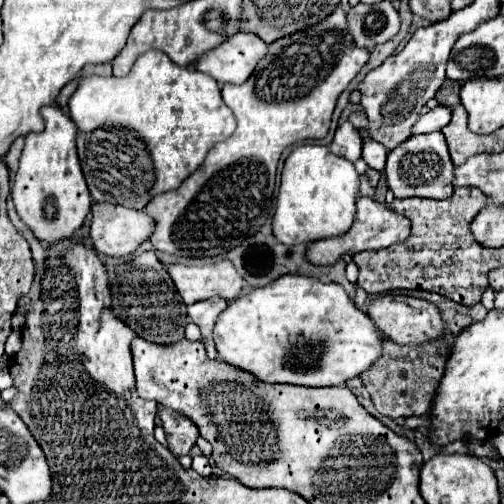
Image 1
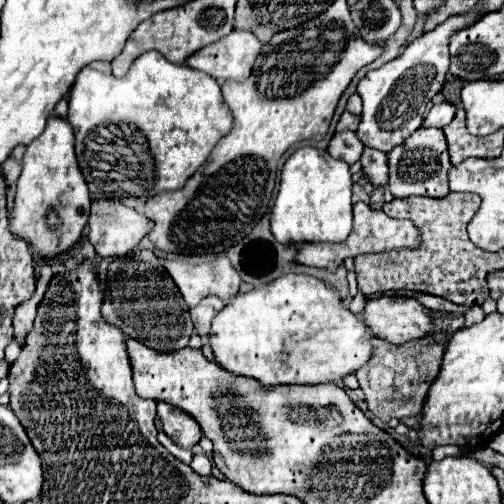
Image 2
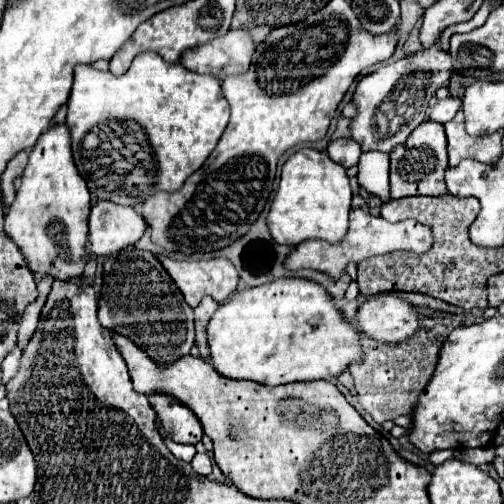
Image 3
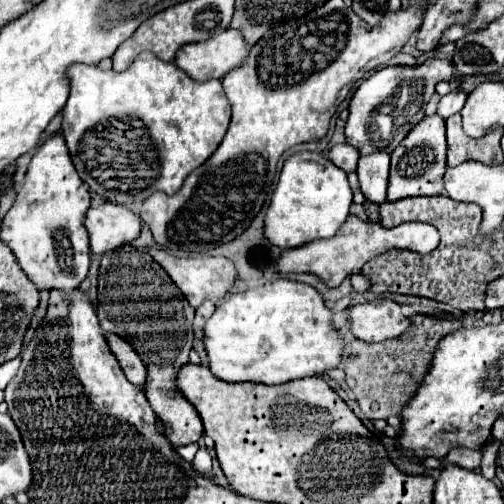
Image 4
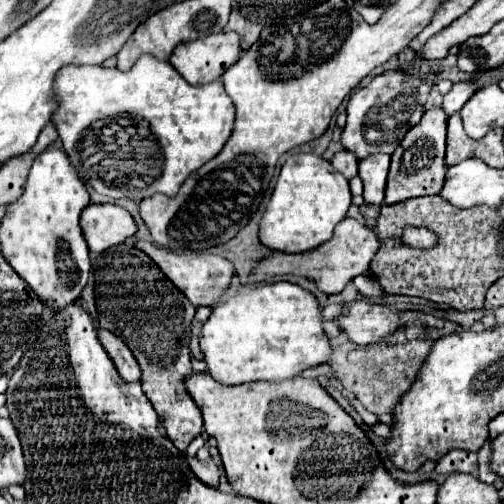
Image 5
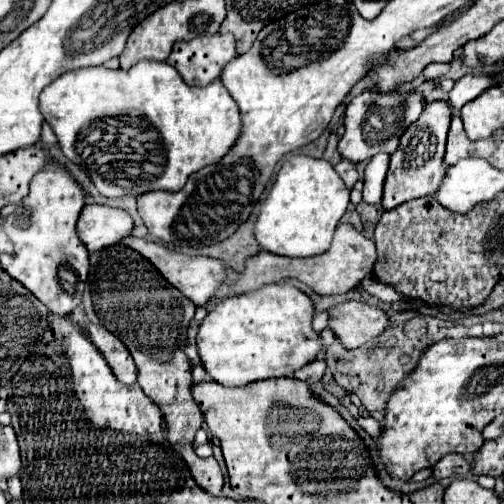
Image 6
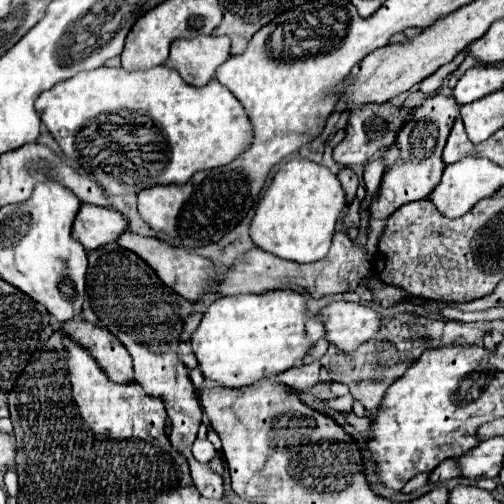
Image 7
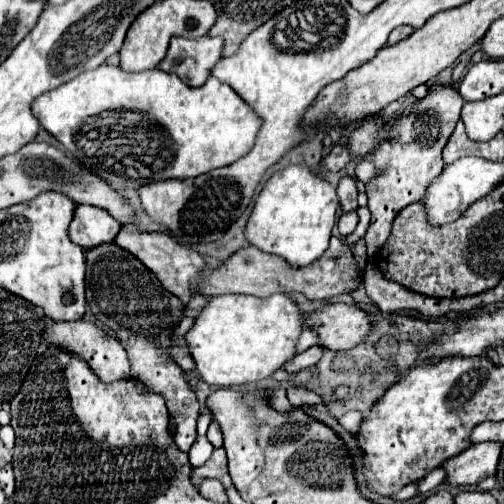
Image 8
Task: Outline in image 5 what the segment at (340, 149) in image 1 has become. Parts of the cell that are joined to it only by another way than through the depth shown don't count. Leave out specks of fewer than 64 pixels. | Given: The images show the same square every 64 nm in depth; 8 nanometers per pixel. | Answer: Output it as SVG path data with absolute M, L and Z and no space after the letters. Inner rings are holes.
M340 150L334 158L332 158L332 166L346 178L352 180L358 174L358 160L352 156L352 152L348 150Z

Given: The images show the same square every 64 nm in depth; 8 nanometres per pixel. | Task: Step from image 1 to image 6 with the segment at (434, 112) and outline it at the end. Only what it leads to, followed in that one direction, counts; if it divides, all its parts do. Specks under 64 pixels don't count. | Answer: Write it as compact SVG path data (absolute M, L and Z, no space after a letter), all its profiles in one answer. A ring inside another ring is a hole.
M466 74L466 76L462 76L454 84L454 88L450 90L450 94L448 94L450 106L458 110L464 104L468 104L470 100L478 98L484 90L488 90L488 88L492 88L496 84L494 78L496 76L492 76L492 74Z

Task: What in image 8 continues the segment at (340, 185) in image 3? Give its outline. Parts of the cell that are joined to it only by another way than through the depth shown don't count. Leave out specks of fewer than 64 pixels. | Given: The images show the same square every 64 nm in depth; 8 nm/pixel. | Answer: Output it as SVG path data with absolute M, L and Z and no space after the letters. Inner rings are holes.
M288 166L274 172L256 198L254 210L244 226L246 240L266 254L274 254L292 268L302 268L318 260L332 236L338 220L340 200L324 176L314 174L308 166Z

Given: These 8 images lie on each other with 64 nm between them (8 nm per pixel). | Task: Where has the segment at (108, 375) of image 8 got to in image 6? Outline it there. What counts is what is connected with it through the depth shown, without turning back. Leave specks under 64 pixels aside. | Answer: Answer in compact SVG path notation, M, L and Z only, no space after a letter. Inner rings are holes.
M86 324L84 332L86 332L88 340L100 350L100 354L104 356L112 374L116 376L116 380L122 384L134 384L136 366L134 366L134 360L132 360L128 348L124 348L124 344L112 332L108 332L104 326Z

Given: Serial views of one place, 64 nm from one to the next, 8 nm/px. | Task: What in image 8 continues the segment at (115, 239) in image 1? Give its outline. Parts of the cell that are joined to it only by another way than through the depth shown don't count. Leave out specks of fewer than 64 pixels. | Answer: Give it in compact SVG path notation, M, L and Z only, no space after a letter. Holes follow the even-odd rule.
M88 204L76 206L72 224L68 228L70 240L82 246L84 250L92 246L100 246L104 242L114 242L118 232L120 232L118 220L114 220L108 212Z

